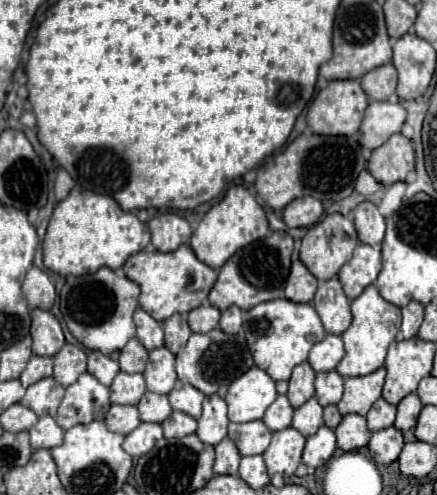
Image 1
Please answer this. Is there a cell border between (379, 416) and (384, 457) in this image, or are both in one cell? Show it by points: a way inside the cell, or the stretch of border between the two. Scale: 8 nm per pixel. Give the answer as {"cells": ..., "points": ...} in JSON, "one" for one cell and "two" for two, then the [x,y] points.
{"cells":"two","points":[[372,433],[376,433],[376,431],[381,431],[382,429],[387,429],[388,427],[394,426]]}

